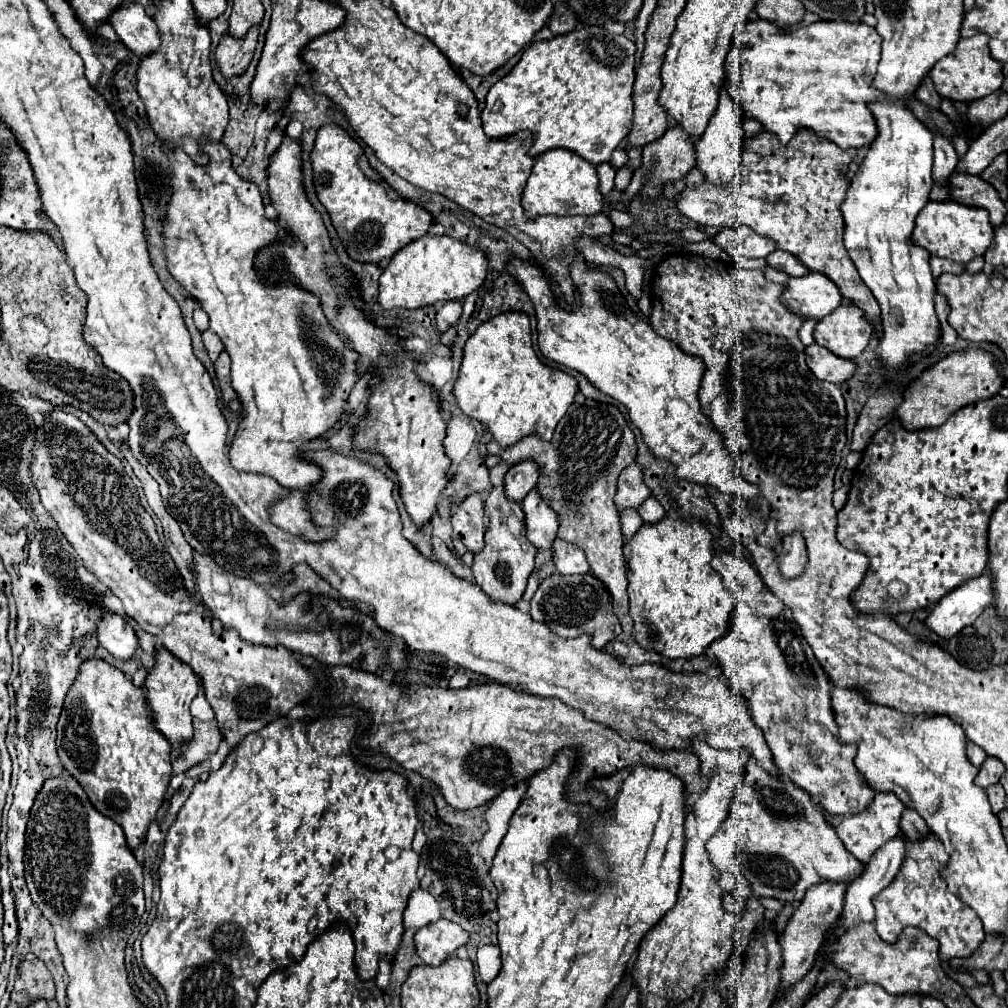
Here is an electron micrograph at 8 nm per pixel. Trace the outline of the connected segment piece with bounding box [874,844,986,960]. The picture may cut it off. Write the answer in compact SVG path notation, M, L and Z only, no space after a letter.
M908 844L906 860L894 878L894 882L874 898L876 918L874 926L882 940L886 942L898 942L898 936L908 926L918 926L928 936L936 938L940 942L940 958L968 958L974 954L974 950L984 942L986 934L982 930L982 920L970 906L966 906L956 894L952 894L942 882L942 870L946 870L946 864L942 864L936 856L932 856L924 846L920 844Z

